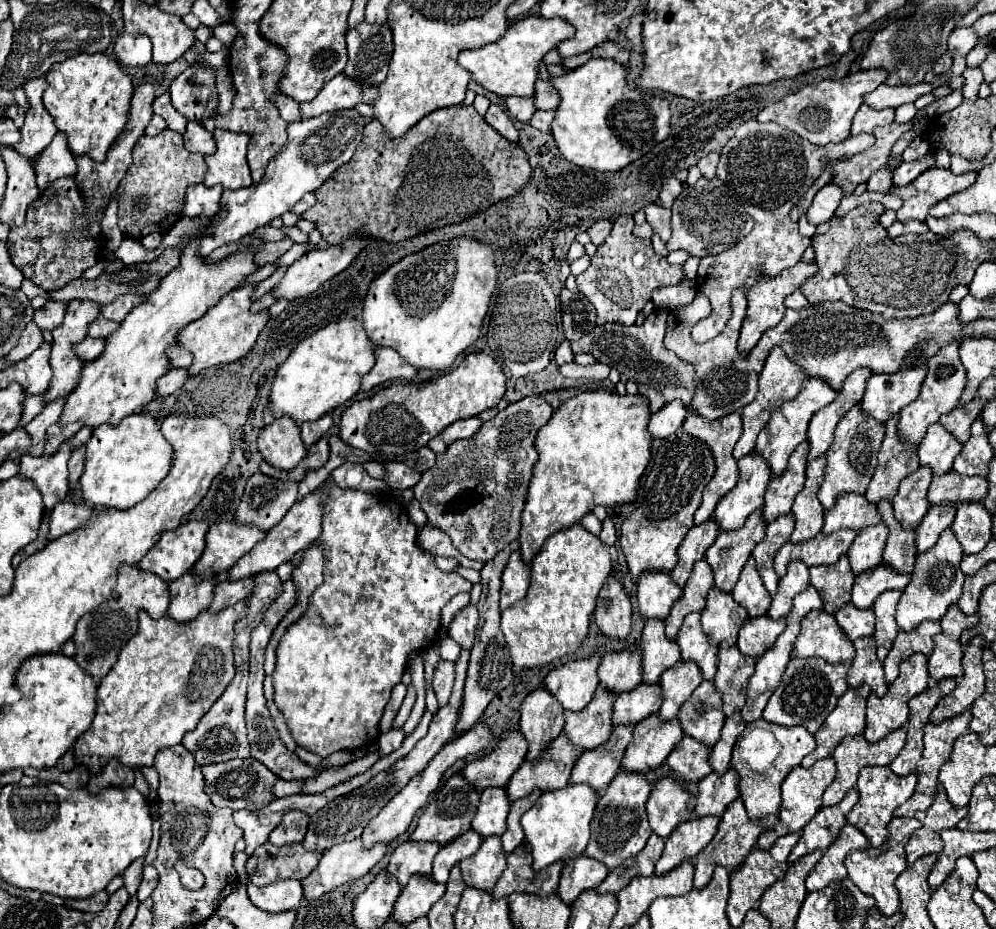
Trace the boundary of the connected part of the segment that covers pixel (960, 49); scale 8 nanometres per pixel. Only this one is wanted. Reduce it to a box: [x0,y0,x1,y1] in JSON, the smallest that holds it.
[933,27,979,88]

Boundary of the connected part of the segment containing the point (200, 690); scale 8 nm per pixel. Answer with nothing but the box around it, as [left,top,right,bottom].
[75,601,243,773]

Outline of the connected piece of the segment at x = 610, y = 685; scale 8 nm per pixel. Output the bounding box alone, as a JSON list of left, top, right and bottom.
[597,649,643,693]

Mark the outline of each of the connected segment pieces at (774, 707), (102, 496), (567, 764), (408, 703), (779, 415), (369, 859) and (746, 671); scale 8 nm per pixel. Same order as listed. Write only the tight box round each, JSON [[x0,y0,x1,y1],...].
[[763,657,849,733],[81,415,173,509],[507,731,583,801],[393,685,415,729],[757,377,837,475],[301,837,387,903],[715,645,757,715]]

